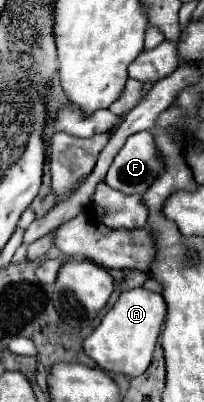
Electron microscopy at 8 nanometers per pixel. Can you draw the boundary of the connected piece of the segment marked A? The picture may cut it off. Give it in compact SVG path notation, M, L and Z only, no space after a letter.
M144 287L124 291L114 303L114 307L108 309L108 313L102 317L100 325L92 331L92 335L86 337L82 347L86 355L94 359L100 369L138 377L148 369L152 361L152 353L156 347L164 317L166 317L166 301L160 293L148 291Z

